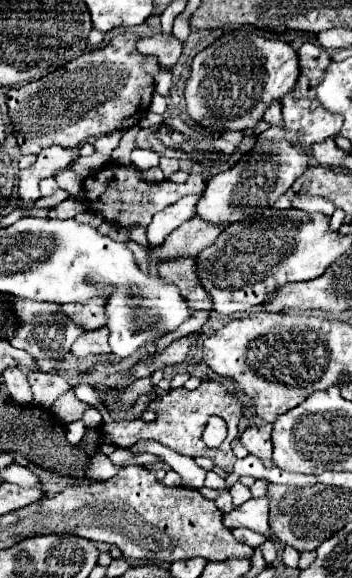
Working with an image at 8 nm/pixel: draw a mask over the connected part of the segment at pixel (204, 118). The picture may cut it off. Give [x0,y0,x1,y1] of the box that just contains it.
[185,28,297,134]

